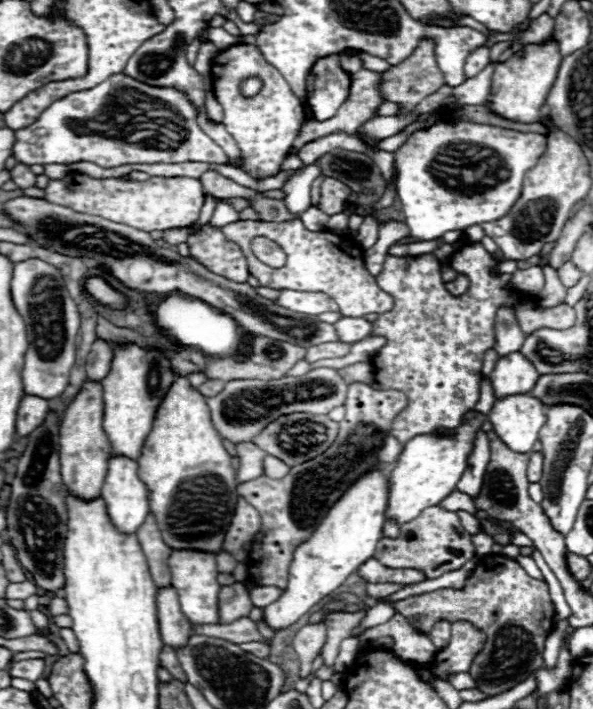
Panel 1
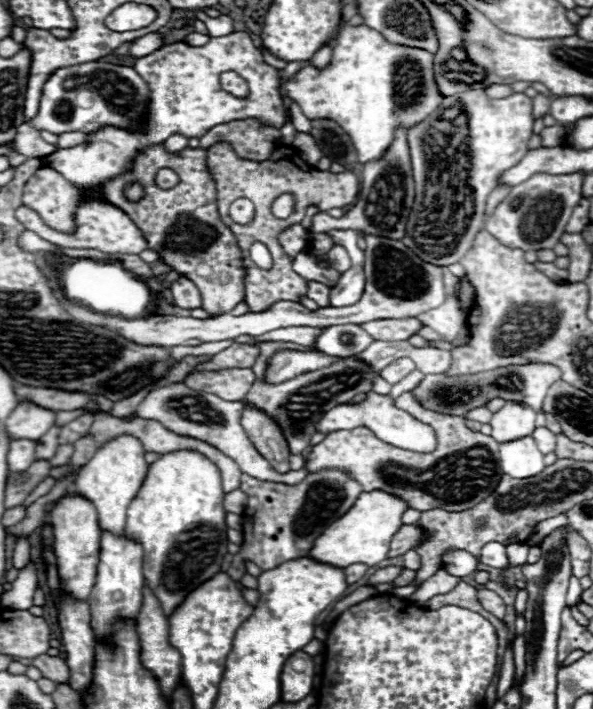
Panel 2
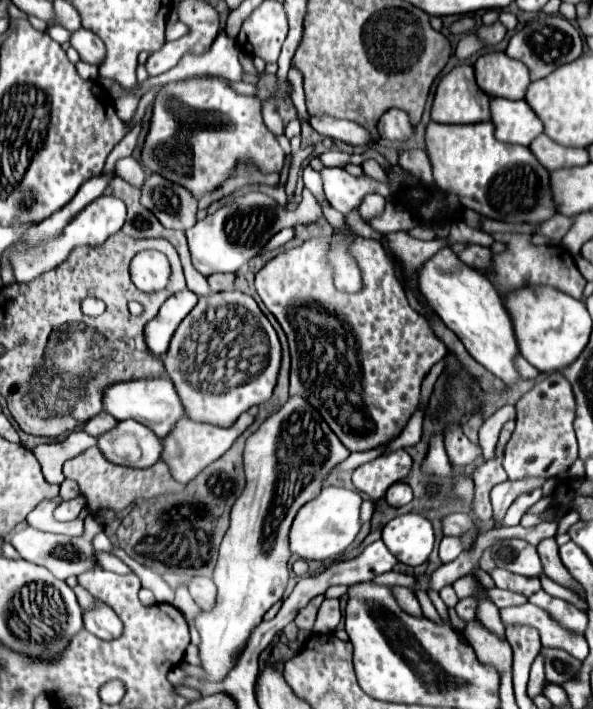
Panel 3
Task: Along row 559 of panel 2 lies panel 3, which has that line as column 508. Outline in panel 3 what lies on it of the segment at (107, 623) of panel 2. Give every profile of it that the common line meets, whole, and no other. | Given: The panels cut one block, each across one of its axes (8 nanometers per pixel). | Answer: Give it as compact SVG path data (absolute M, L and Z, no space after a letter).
M492 98L492 122L496 126L496 138L508 144L528 146L534 138L544 132L542 120L528 106L526 100L508 100L508 98Z

